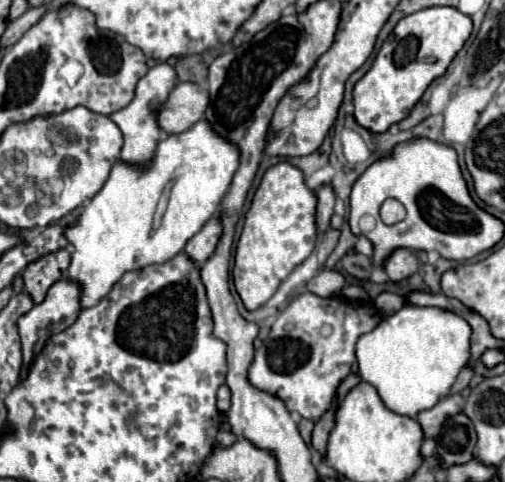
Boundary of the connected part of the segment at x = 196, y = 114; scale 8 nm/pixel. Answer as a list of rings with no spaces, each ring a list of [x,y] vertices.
[[[180,82],[164,106],[158,108],[158,124],[164,132],[176,134],[202,120],[210,96],[194,82]]]

